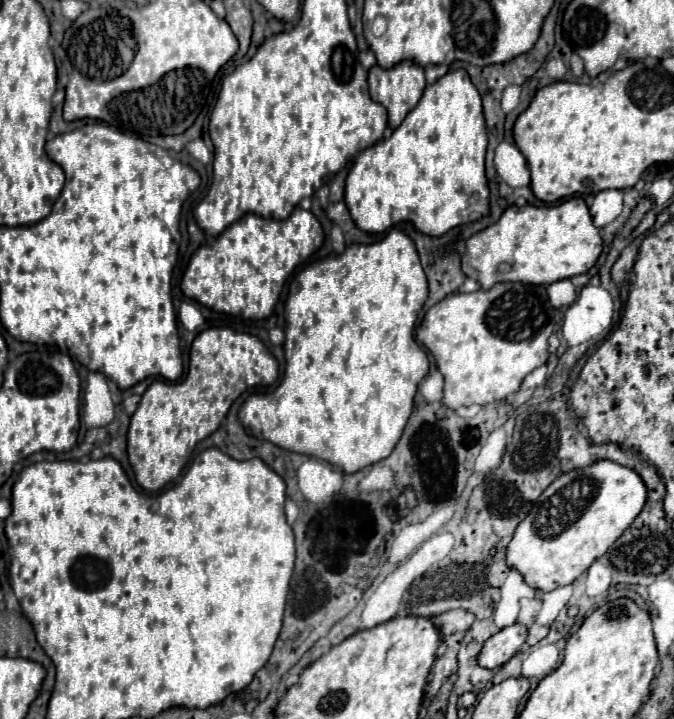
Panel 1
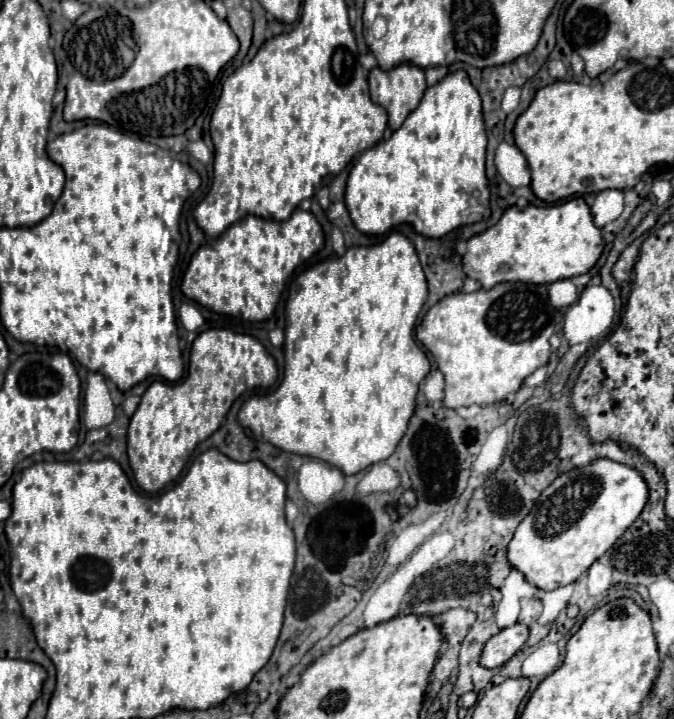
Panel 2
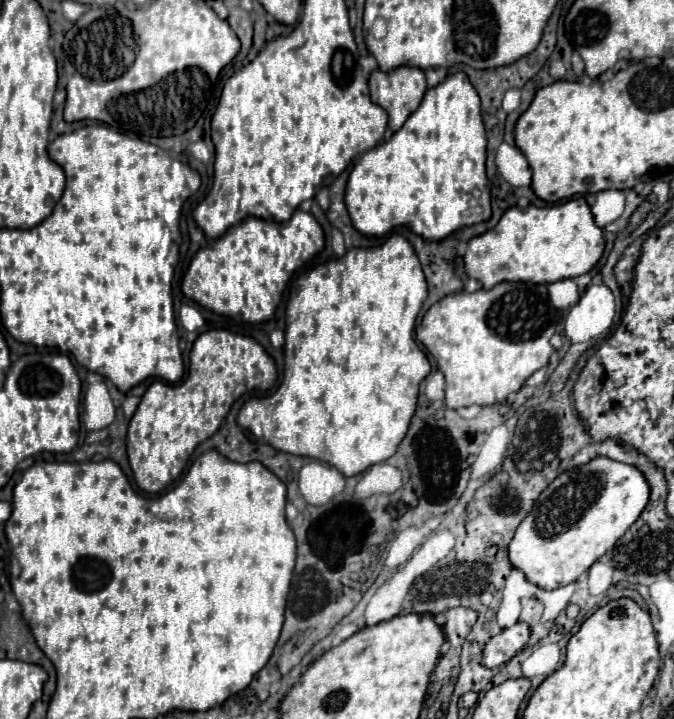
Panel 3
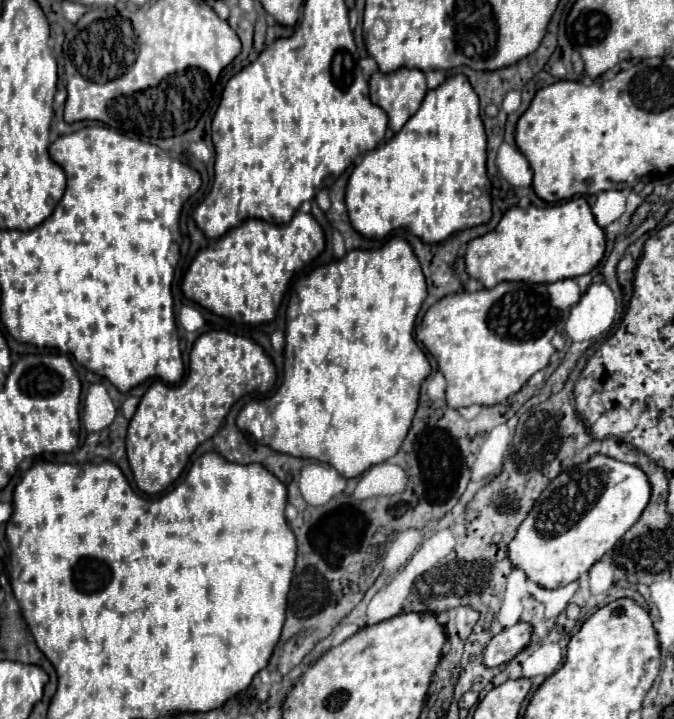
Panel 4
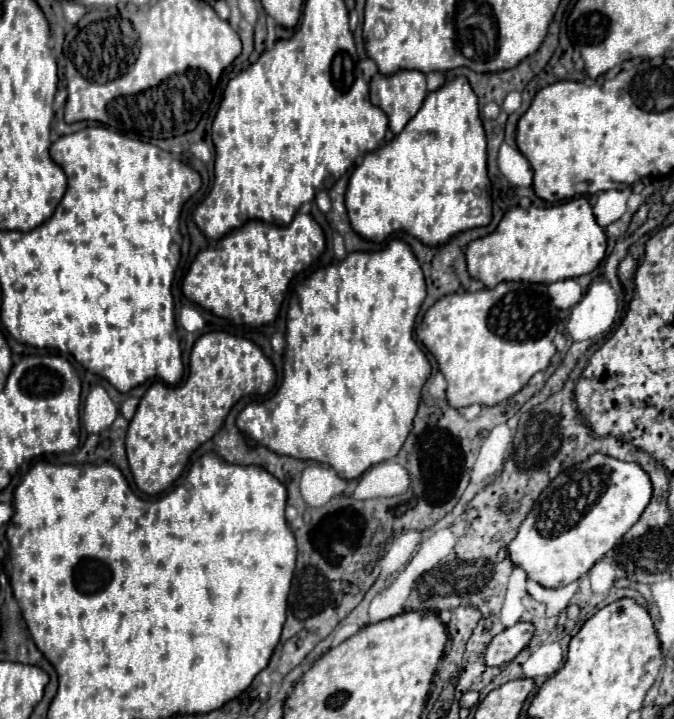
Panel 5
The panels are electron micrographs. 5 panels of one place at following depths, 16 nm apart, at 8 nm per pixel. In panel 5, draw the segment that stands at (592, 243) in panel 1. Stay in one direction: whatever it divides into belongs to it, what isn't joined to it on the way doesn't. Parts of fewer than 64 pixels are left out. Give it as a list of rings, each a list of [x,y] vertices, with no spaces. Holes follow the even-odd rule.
[[[574,198],[556,206],[510,208],[494,232],[472,240],[466,248],[468,274],[486,288],[504,280],[552,284],[590,274],[606,254],[606,234],[598,226],[586,198]]]

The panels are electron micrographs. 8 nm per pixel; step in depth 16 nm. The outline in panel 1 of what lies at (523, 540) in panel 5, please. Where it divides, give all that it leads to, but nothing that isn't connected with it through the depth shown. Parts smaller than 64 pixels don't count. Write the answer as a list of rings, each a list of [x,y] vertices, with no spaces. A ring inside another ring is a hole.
[[[600,460],[584,470],[566,472],[542,492],[530,514],[518,524],[506,548],[506,564],[518,570],[528,586],[542,592],[572,584],[594,560],[606,554],[644,504],[646,486],[626,466]]]

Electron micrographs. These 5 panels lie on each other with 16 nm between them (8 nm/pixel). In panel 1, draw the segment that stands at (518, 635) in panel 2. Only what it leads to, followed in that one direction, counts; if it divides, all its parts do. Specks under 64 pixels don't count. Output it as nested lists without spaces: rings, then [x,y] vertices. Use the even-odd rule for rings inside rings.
[[[512,624],[508,628],[502,628],[492,638],[486,640],[484,648],[480,650],[478,664],[482,668],[494,670],[502,664],[506,664],[526,642],[526,626]]]

